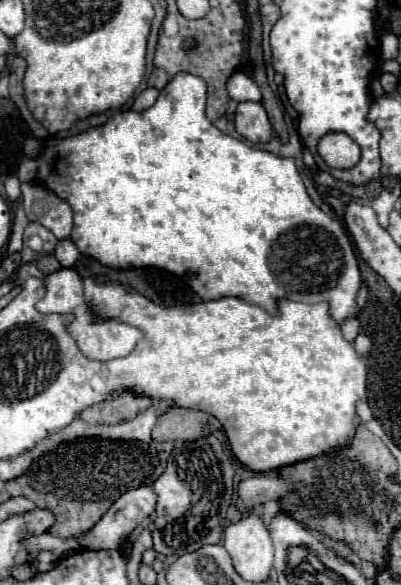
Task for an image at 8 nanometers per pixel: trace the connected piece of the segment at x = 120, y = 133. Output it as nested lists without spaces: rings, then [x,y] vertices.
[[[181,72],[161,90],[157,102],[151,108],[147,108],[143,112],[127,110],[127,112],[121,112],[121,114],[115,114],[113,118],[109,118],[103,126],[95,126],[95,128],[89,128],[89,130],[79,132],[75,136],[67,136],[67,138],[51,138],[38,158],[23,156],[23,160],[19,162],[19,168],[17,168],[17,176],[21,182],[38,181],[49,190],[53,190],[63,202],[67,202],[71,206],[71,210],[73,210],[71,242],[77,246],[77,250],[81,254],[97,258],[107,268],[113,268],[113,270],[129,270],[129,268],[145,268],[145,266],[161,268],[161,270],[167,270],[175,276],[185,278],[187,284],[203,300],[219,300],[219,298],[235,296],[245,302],[253,302],[257,306],[263,306],[271,314],[277,314],[277,300],[287,298],[287,300],[307,302],[307,304],[317,304],[317,302],[325,300],[325,302],[329,302],[331,316],[339,322],[343,322],[347,316],[353,316],[357,312],[355,296],[357,296],[357,290],[361,284],[361,274],[359,274],[359,266],[357,266],[357,258],[355,258],[351,240],[349,240],[345,228],[341,226],[341,222],[337,218],[327,216],[319,206],[315,206],[311,202],[293,158],[279,158],[271,152],[251,148],[245,142],[223,134],[207,120],[205,102],[207,102],[205,80],[195,74]]]

